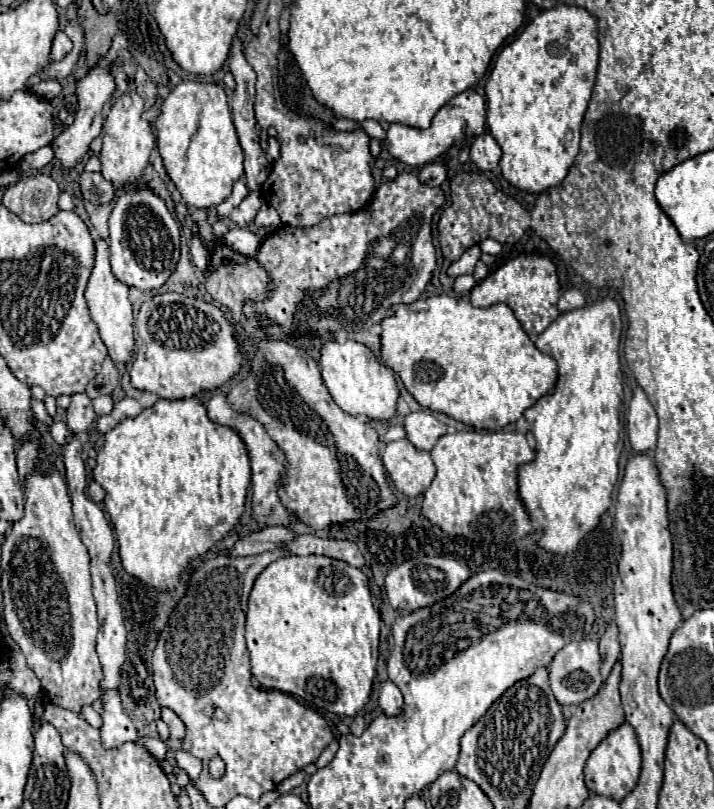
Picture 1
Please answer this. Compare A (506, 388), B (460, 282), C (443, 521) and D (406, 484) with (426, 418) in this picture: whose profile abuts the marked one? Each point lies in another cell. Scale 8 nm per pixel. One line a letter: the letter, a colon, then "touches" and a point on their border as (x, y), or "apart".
A: touches (431, 411)
B: apart
C: touches (438, 440)
D: touches (416, 446)

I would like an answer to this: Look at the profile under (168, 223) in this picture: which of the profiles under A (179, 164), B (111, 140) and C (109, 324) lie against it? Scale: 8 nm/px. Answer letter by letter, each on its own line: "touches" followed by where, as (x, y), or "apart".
A: apart
B: touches (133, 183)
C: touches (111, 267)

